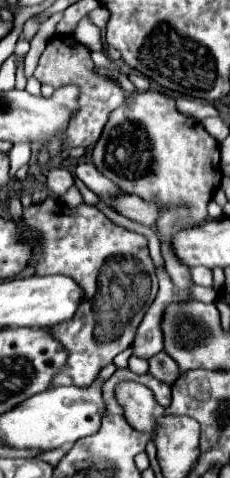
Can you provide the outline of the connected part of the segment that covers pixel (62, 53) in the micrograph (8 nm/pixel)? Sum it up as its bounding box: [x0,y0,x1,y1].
[33,36,125,148]

